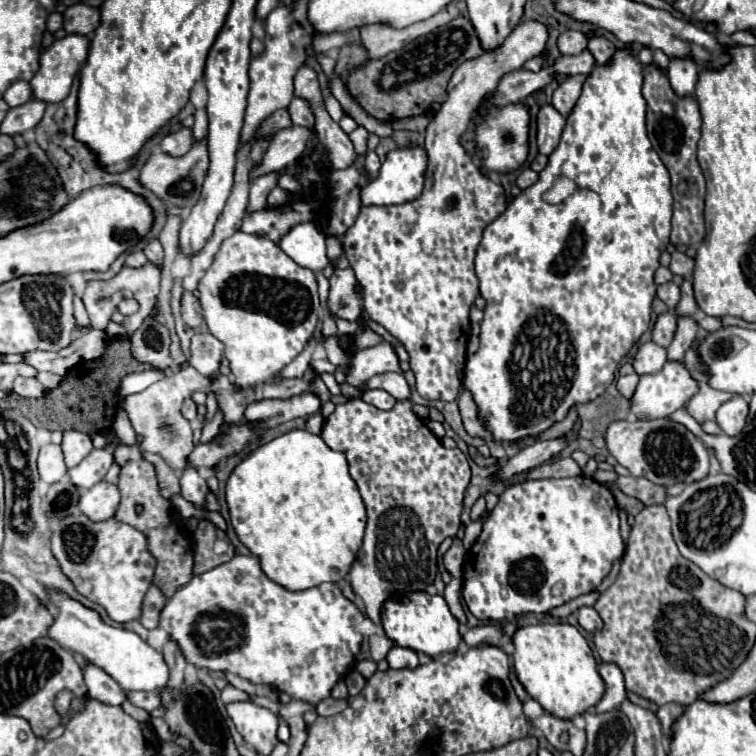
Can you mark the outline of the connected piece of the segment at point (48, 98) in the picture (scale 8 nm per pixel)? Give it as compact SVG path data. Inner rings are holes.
M68 34L56 40L42 56L40 70L30 80L32 98L44 102L62 102L88 56L88 38Z

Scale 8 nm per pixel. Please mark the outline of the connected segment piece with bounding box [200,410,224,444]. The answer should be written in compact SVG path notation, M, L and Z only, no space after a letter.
M216 410L216 414L214 414L214 418L210 420L210 422L206 422L204 424L204 428L202 428L202 438L200 438L200 442L204 444L204 442L208 442L208 440L212 440L218 432L220 432L220 424L224 424L224 414L222 414L222 410Z

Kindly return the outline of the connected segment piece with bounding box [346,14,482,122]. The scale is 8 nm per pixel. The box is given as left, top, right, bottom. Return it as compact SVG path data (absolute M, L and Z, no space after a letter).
M460 14L456 22L410 42L400 52L390 52L388 56L370 62L364 70L354 70L346 80L346 88L356 104L366 114L382 122L420 116L430 112L432 104L442 104L444 96L448 96L448 80L452 78L452 72L458 68L458 64L474 60L482 54L480 40L468 16Z

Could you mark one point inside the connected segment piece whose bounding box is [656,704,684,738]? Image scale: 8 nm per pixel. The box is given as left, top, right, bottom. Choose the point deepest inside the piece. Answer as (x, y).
(668, 714)

